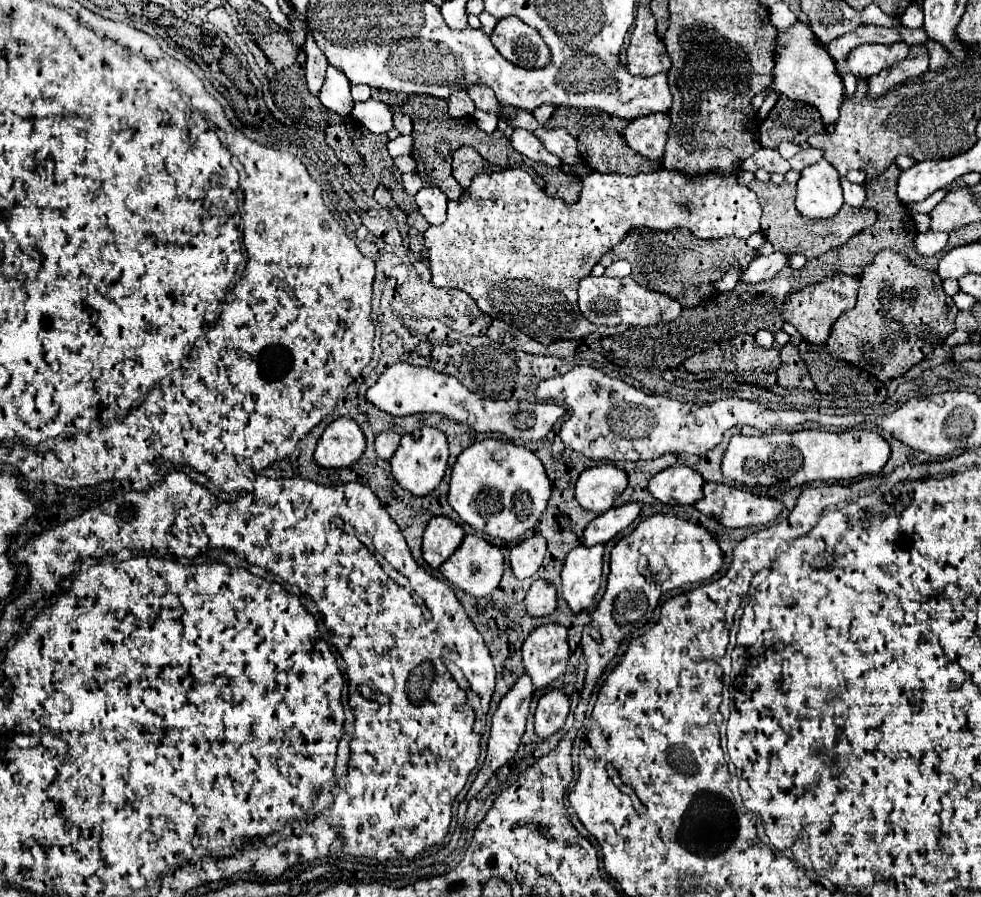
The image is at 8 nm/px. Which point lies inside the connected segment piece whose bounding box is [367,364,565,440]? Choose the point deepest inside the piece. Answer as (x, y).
(402, 389)

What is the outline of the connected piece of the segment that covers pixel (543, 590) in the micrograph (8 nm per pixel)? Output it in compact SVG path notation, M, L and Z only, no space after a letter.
M535 580L531 584L531 588L527 590L527 596L525 596L525 608L527 608L527 614L531 614L533 618L543 618L543 616L549 616L553 614L557 606L557 590L551 582L547 580Z

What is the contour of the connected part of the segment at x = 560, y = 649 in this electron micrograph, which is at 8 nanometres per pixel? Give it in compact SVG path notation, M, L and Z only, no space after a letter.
M545 624L535 628L521 646L525 674L537 690L547 688L563 676L569 660L567 630L561 624Z

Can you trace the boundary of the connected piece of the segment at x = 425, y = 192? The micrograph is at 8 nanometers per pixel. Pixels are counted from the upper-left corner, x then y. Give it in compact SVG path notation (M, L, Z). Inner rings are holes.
M425 184L415 194L415 202L417 202L421 214L427 218L429 224L441 224L445 220L447 196L439 188L435 188L431 184Z

